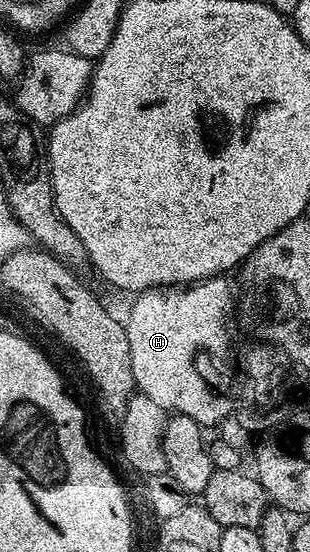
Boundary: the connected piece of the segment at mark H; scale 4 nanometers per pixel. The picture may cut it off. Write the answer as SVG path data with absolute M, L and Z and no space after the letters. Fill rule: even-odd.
M216 277L202 283L144 291L134 296L135 304L125 318L138 394L157 401L165 412L193 417L204 429L226 417L226 398L217 392L207 395L207 387L195 379L195 371L191 371L187 359L191 359L191 339L203 339L207 335L211 315L219 315L219 307L223 307L223 299L227 299L231 287L226 278Z

